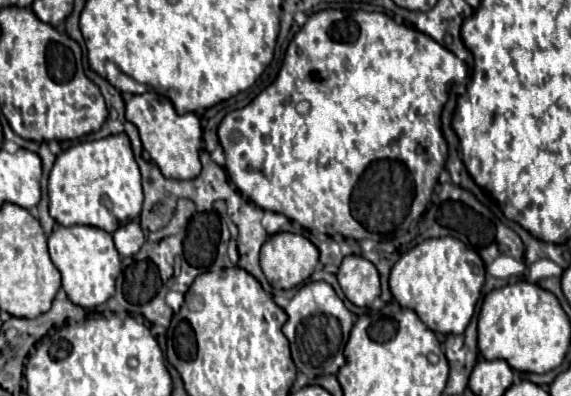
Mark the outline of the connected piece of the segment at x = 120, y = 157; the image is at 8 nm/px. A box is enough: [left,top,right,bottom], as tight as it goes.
[48,134,142,232]

